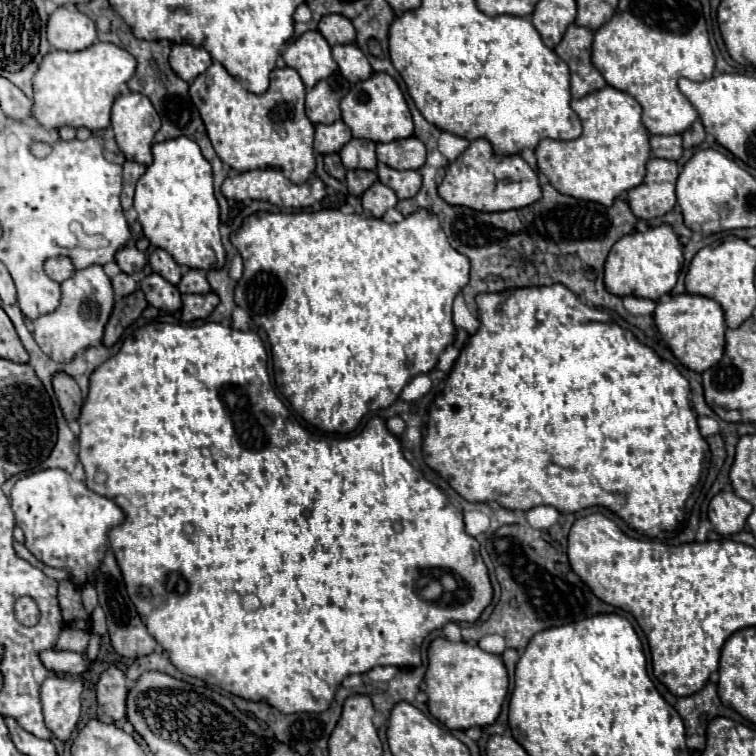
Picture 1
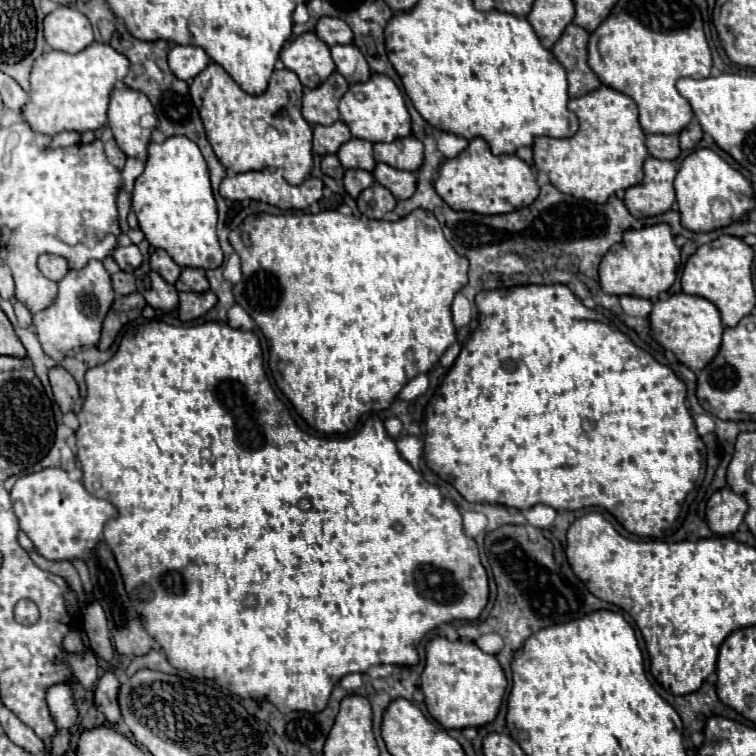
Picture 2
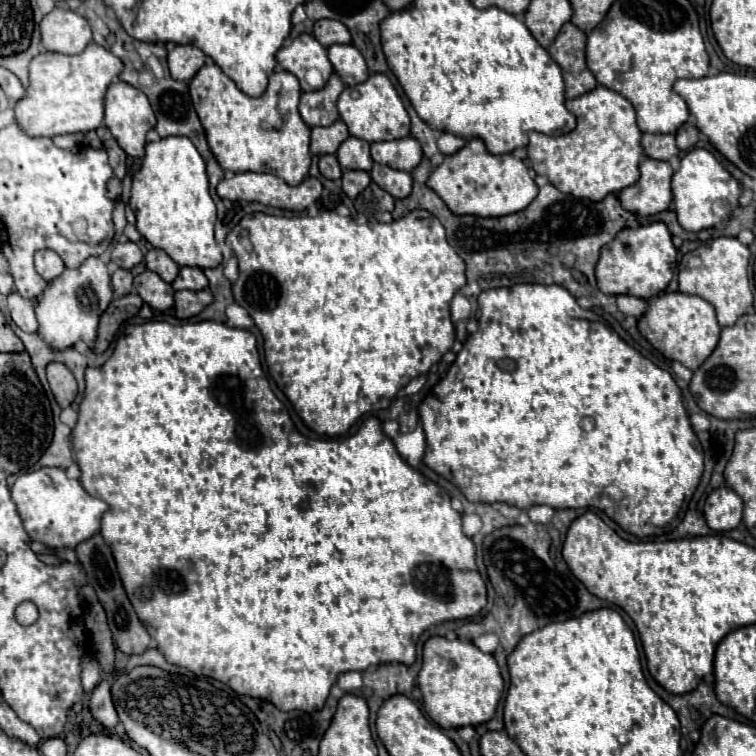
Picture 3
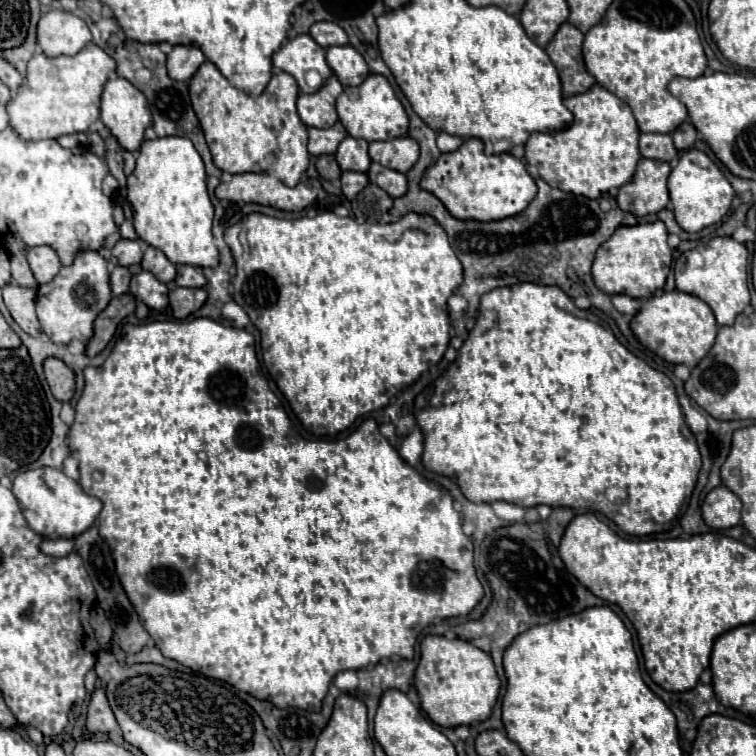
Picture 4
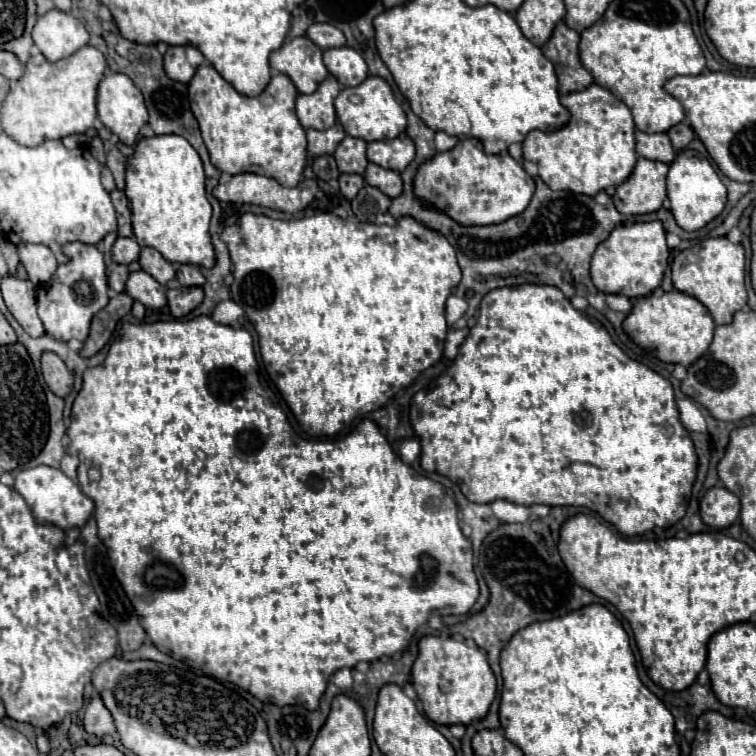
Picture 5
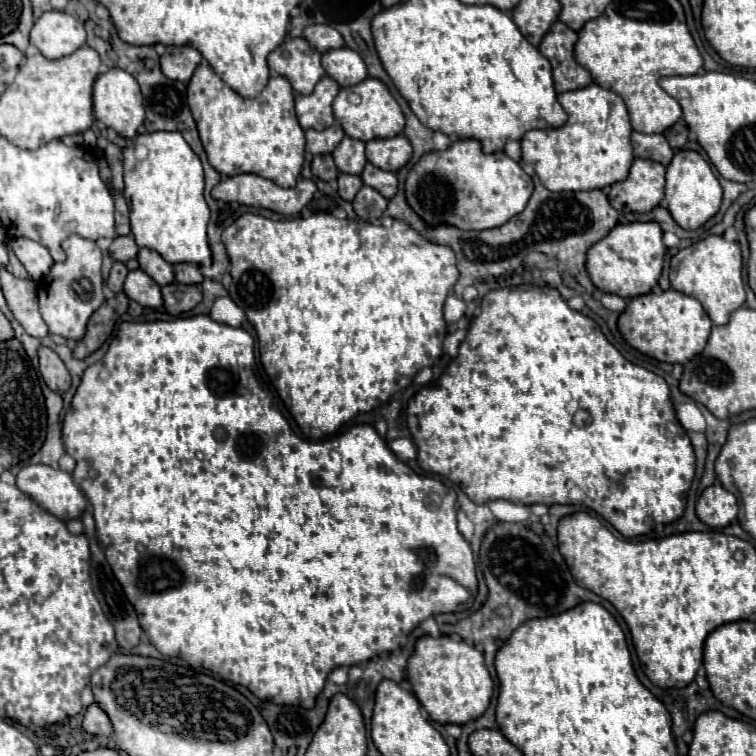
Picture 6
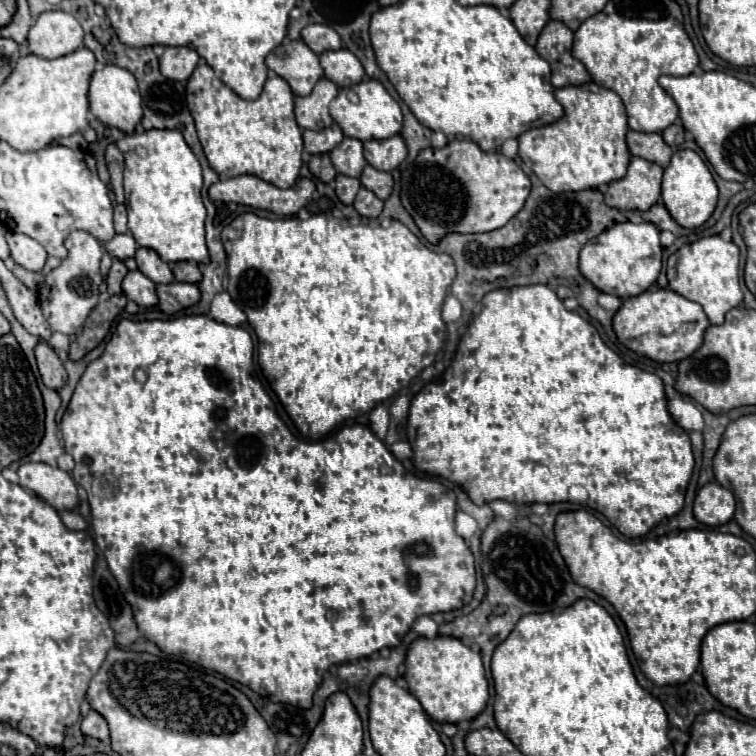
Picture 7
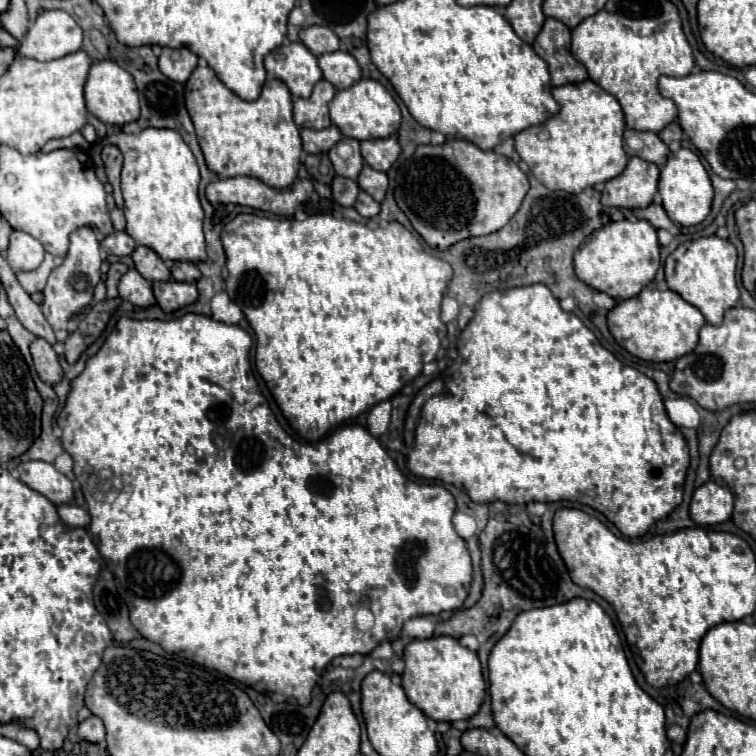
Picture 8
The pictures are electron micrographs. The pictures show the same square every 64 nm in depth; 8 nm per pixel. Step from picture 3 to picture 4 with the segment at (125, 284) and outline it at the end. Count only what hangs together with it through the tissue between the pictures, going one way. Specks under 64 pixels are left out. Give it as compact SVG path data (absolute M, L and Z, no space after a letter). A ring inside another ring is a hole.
M116 266L114 272L110 274L110 286L112 286L112 294L114 296L120 296L120 294L126 294L130 290L130 270L124 268L124 266Z

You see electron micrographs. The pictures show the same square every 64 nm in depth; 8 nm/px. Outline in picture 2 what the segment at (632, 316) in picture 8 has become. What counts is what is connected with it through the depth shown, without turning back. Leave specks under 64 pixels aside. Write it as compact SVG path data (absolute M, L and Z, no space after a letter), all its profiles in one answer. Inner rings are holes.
M684 292L672 294L668 300L654 302L654 308L648 318L650 318L652 336L664 348L672 350L674 356L694 372L706 368L720 350L722 332L724 332L720 312L710 300L706 300L702 296L690 296Z

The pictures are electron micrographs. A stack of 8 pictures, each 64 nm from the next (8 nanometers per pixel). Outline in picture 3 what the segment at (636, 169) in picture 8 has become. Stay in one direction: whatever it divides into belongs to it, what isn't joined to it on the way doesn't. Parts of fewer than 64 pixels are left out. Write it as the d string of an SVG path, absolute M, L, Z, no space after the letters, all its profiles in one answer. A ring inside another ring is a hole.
M644 158L640 164L640 180L634 186L624 188L618 198L620 198L622 206L636 216L652 216L652 214L664 212L664 210L668 210L668 206L672 202L672 186L670 186L672 176L674 176L674 170L668 162Z

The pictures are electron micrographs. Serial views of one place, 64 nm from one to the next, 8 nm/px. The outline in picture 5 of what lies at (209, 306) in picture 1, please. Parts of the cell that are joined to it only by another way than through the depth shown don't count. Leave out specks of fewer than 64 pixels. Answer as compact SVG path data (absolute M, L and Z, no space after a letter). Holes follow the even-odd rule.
M180 286L180 288L170 288L166 296L170 298L172 316L182 318L182 316L188 316L196 306L200 306L200 302L204 298L204 292L198 286L192 286L192 288L182 288Z

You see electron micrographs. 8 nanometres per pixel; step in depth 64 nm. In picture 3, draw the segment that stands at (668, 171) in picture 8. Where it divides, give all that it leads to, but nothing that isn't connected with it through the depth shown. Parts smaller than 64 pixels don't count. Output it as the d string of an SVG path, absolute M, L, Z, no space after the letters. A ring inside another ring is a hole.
M692 148L672 176L672 194L680 226L688 232L700 232L724 222L740 206L738 200L742 196L742 184L724 168L720 160L716 160L712 152Z

